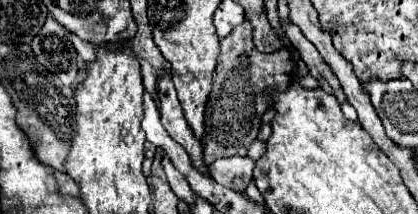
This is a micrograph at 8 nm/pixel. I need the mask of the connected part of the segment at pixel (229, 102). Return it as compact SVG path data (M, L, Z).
M241 22L227 38L221 40L221 52L217 58L217 68L213 74L213 92L205 110L205 142L203 142L203 162L211 166L217 158L245 156L251 142L257 138L261 116L271 106L265 100L265 90L277 86L287 88L293 78L293 58L289 50L277 50L273 54L263 54L255 48L251 40L251 24Z

